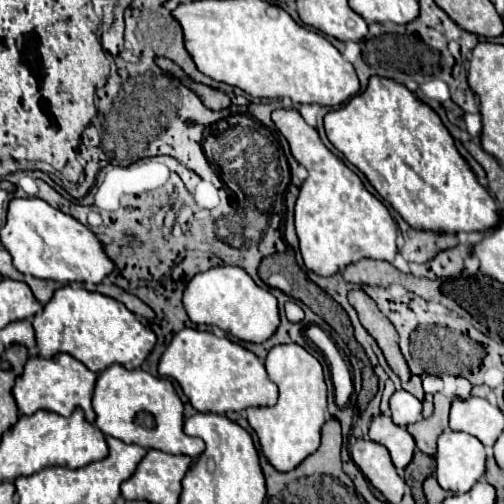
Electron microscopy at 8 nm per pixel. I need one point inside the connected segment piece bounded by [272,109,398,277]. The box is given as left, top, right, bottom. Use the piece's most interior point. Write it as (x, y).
(338, 221)

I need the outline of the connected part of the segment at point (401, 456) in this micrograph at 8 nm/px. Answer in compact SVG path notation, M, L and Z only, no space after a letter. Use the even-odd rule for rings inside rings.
M376 415L370 423L370 439L376 443L382 443L394 461L394 467L402 473L404 467L412 461L412 453L414 453L414 439L412 435L394 425L392 419L388 415Z

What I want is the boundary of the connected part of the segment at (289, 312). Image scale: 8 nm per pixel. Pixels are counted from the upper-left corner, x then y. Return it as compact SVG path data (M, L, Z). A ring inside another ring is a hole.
M286 303L286 317L288 317L290 323L302 323L304 311L296 303Z

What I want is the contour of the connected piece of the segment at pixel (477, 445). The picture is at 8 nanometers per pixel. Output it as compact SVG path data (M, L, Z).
M446 429L438 439L436 479L442 489L464 493L484 473L486 451L482 443L462 431Z

